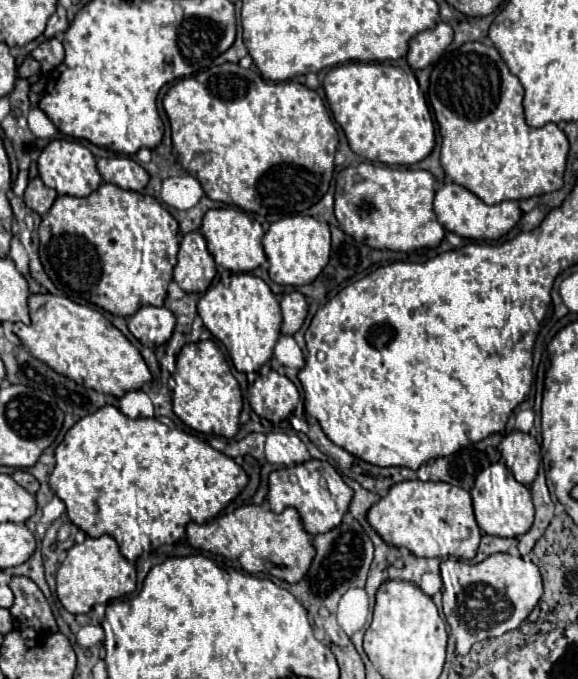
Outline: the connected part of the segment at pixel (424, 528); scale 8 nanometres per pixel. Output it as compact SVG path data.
M400 481L390 487L390 491L368 509L368 523L372 529L386 541L386 545L392 547L406 547L416 557L458 557L458 559L472 559L476 555L478 543L480 543L480 529L474 519L472 499L470 493L462 487L454 487L448 483L434 483L434 481Z

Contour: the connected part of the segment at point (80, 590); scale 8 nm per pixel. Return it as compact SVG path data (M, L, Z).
M102 535L98 539L86 537L84 543L76 543L68 549L66 559L58 567L56 585L58 599L68 613L88 613L96 603L108 603L132 593L136 589L136 569L122 557L110 535Z

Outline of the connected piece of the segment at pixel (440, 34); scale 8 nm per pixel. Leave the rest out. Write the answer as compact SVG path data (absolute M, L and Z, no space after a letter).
M438 21L434 29L426 29L414 35L408 43L408 53L406 53L408 65L416 71L416 69L424 69L430 63L438 61L442 51L450 45L452 35L454 35L452 27L442 21Z

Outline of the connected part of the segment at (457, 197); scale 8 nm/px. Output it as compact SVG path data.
M444 183L436 191L434 213L446 231L452 231L464 239L476 239L476 241L500 239L516 225L516 221L522 215L516 201L502 201L498 205L486 205L482 199L478 199L474 193L470 193L466 187L456 185L456 183Z

